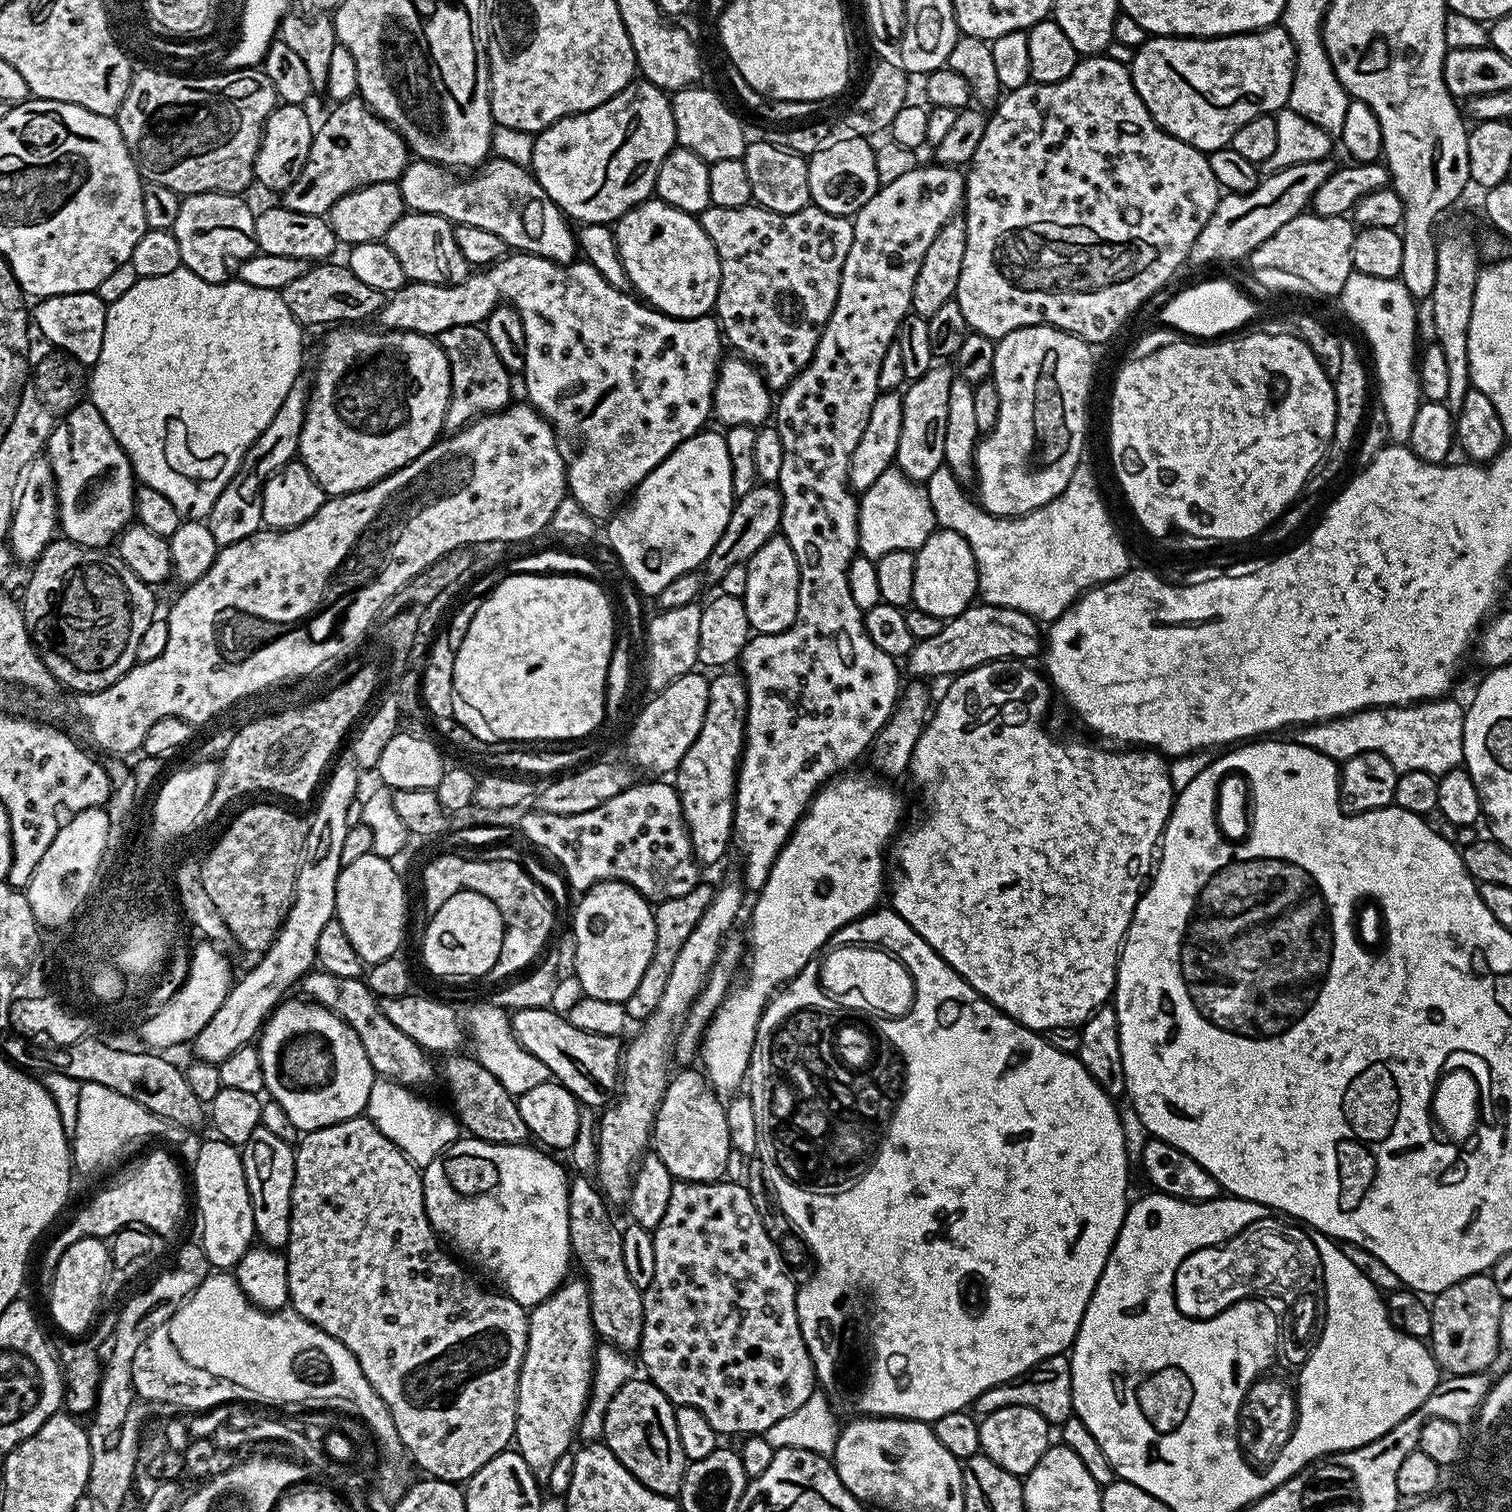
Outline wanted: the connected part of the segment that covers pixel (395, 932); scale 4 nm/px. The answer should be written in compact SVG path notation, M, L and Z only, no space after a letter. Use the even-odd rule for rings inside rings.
M369 854L343 865L337 878L335 919L346 930L346 938L350 938L358 958L368 966L397 955L404 940L408 900L404 897L404 884L392 865L391 859Z

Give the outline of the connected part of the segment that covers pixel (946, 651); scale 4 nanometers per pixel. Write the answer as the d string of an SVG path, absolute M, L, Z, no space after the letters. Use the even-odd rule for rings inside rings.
M983 602L973 603L962 614L952 617L945 623L934 638L926 638L913 643L908 652L909 677L928 678L924 676L948 676L955 678L961 672L968 672L991 660L1019 660L1027 661L1027 656L1041 655L1042 628L1036 617L1026 614L1022 610L1003 608Z

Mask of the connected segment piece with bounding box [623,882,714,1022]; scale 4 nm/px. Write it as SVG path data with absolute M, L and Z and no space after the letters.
M701 882L696 885L694 890L690 890L690 894L661 900L655 905L656 932L654 937L656 949L650 958L650 966L646 966L646 974L642 974L642 979L638 982L634 994L630 994L630 998L626 998L623 1002L624 1012L629 1021L643 1022L647 1020L650 1014L654 1014L658 1002L662 999L662 993L666 991L666 981L670 979L670 970L674 966L674 958L678 958L678 950L682 950L686 938L690 938L694 926L698 926L698 918L702 918L706 906L710 906L713 895L713 885L710 886L707 882Z

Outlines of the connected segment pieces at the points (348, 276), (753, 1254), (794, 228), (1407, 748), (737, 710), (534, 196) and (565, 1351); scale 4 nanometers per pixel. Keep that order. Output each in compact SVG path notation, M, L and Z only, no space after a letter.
M320 262L309 267L302 278L294 278L290 286L280 289L280 297L286 302L286 310L294 314L294 318L302 326L308 324L328 324L340 326L345 322L364 322L367 316L375 317L386 303L385 293L371 286L366 286L356 278L347 266Z
M676 1180L670 1190L670 1202L666 1205L666 1214L662 1214L662 1222L658 1222L658 1226L651 1233L654 1246L654 1278L650 1282L647 1289L643 1291L644 1298L644 1321L642 1322L642 1334L640 1345L638 1347L638 1355L644 1363L647 1379L651 1380L654 1386L658 1386L658 1390L662 1390L662 1394L666 1394L666 1398L672 1401L673 1405L696 1408L703 1414L706 1422L710 1422L710 1426L714 1426L714 1430L721 1437L724 1436L740 1436L745 1434L762 1434L766 1430L770 1430L770 1426L774 1426L774 1422L782 1422L782 1418L786 1418L786 1414L794 1414L794 1410L798 1410L798 1406L802 1406L802 1402L806 1402L806 1398L810 1398L812 1392L817 1391L816 1372L818 1376L818 1368L812 1365L814 1360L813 1353L808 1351L806 1342L802 1338L802 1330L798 1322L798 1306L796 1305L796 1294L798 1291L797 1281L792 1281L792 1276L788 1273L788 1268L784 1265L784 1260L780 1257L780 1252L776 1249L777 1241L762 1226L762 1218L758 1214L758 1210L754 1210L754 1202L750 1198L747 1187L743 1183L740 1184L724 1184L725 1182L694 1182L693 1180Z
M755 202L746 206L710 206L705 212L699 213L698 219L702 230L706 230L710 242L714 242L714 250L718 254L718 262L720 263L720 285L718 286L714 315L720 325L723 339L726 341L727 347L729 344L730 347L737 348L740 351L737 353L743 359L747 360L749 364L755 364L769 389L783 390L812 361L812 355L818 346L822 330L834 310L834 302L838 302L838 286L842 278L842 266L846 262L846 254L850 254L850 242L854 238L852 220L846 216L835 216L815 206L809 206L789 216L783 216L774 210L761 208Z
M1437 698L1403 706L1365 708L1338 720L1325 720L1299 729L1295 743L1318 750L1332 760L1343 762L1363 752L1380 752L1396 767L1397 773L1410 770L1445 776L1464 762L1463 703L1449 698Z
M736 670L717 671L710 680L710 702L706 706L706 718L702 718L702 730L698 730L694 746L686 750L674 773L674 792L684 811L684 824L688 827L692 855L704 866L722 859L724 851L730 848L736 769L744 750L747 713L748 691L743 675Z
M499 158L489 159L480 165L463 180L463 175L449 170L443 164L431 164L429 160L413 159L398 181L400 193L404 199L405 209L426 214L438 214L442 218L451 220L453 225L469 224L478 226L482 230L491 230L498 234L502 242L506 242L509 249L518 252L529 252L547 260L555 260L558 264L570 264L578 256L578 236L570 223L569 217L560 211L560 207L552 201L536 181L536 177L525 165L515 164L509 160Z
M568 1287L557 1288L528 1312L528 1341L516 1395L514 1448L537 1482L548 1481L554 1462L573 1447L572 1439L577 1439L580 1419L592 1395L598 1335L592 1326L591 1302L583 1287Z

